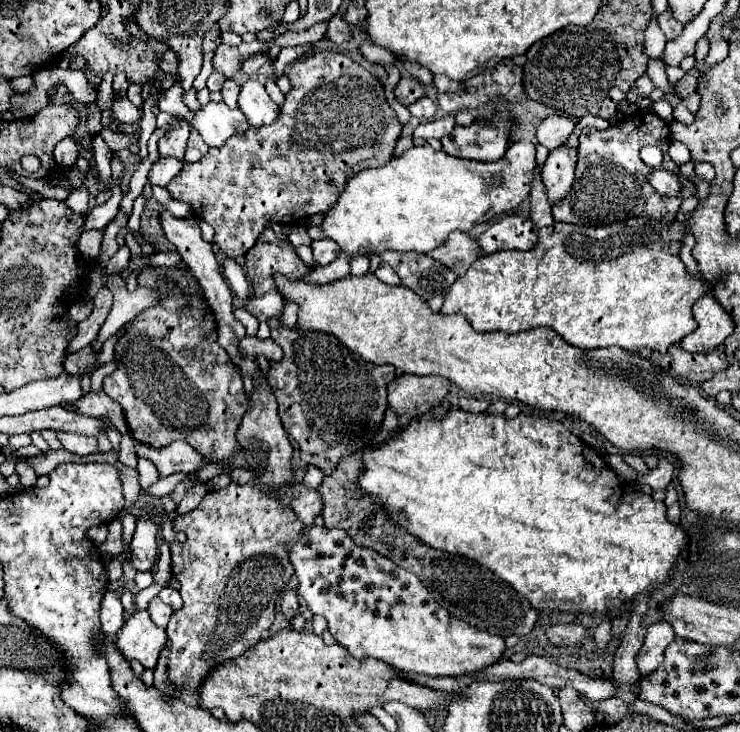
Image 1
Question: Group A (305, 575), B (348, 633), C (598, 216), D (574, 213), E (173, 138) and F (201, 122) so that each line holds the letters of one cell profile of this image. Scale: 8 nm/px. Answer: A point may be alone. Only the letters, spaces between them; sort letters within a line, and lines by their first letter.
A B
C D
E
F

